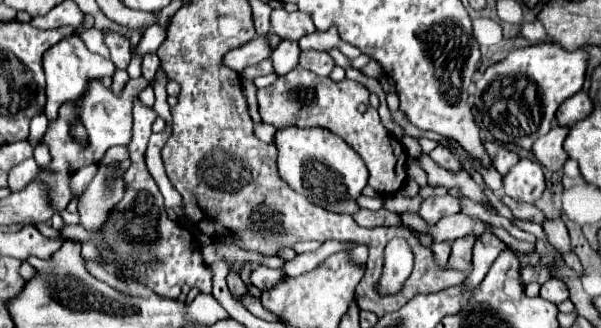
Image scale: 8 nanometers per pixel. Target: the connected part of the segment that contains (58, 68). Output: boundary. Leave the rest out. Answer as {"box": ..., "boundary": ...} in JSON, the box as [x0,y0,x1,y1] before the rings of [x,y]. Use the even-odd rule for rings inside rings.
{"box":[43,35,115,121],"boundary":[[[69,35],[69,37],[61,39],[57,45],[53,45],[53,49],[49,49],[43,57],[43,69],[45,69],[46,80],[45,113],[47,113],[49,121],[53,121],[57,117],[57,109],[65,101],[77,101],[83,95],[89,79],[93,79],[93,77],[113,77],[113,73],[115,73],[113,61],[85,49],[83,39],[77,37],[77,35]]]}

